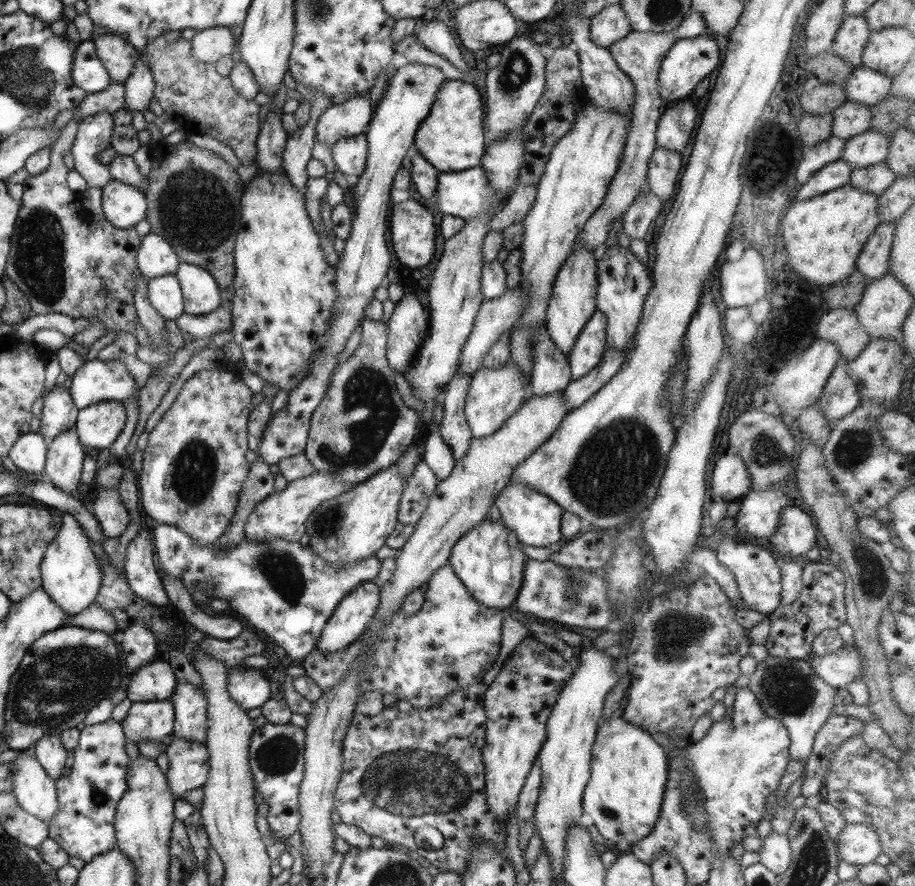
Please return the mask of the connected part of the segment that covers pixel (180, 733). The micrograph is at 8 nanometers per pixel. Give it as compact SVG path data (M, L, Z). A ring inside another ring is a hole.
M179 681L169 701L174 710L172 735L205 745L207 704L203 691L187 681Z

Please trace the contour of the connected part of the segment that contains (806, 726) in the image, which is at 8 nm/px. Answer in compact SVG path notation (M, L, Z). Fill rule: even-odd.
M767 656L757 662L749 675L739 674L733 689L749 688L759 701L765 715L777 719L787 729L789 735L788 752L791 760L803 760L804 764L811 752L812 744L827 717L835 708L835 689L823 683L811 670L808 659L777 658Z

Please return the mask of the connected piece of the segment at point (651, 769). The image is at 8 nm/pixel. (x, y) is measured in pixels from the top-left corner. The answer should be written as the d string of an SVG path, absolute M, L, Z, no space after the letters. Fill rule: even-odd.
M619 716L607 718L598 725L593 747L591 747L590 779L583 789L582 810L590 816L593 826L605 840L615 843L625 840L631 845L643 839L655 827L655 821L661 811L667 774L668 758L665 751L646 730L629 724Z

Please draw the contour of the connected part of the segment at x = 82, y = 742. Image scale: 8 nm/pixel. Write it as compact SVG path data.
M110 718L99 724L85 725L73 749L73 761L68 764L66 773L54 782L58 807L49 823L48 837L68 856L84 863L115 847L115 808L127 789L125 740L120 723Z

